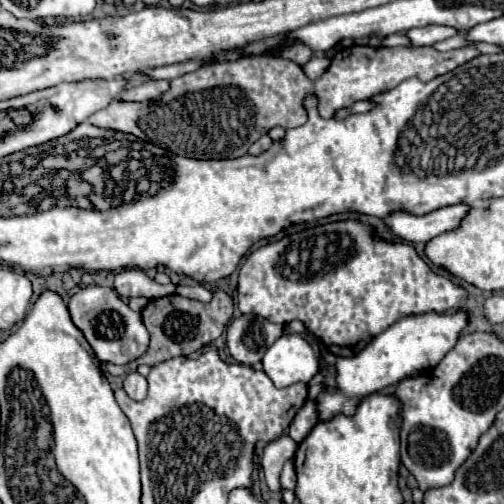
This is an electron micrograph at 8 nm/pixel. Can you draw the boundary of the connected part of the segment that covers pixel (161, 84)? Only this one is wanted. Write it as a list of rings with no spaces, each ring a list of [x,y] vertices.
[[[145,81],[137,87],[123,89],[119,99],[123,99],[123,101],[151,101],[151,99],[161,97],[161,93],[165,93],[165,89],[169,89],[169,81]]]

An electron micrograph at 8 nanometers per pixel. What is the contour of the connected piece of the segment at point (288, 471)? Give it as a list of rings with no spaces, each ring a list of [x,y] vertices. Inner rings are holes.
[[[289,459],[281,471],[281,487],[283,489],[295,489],[295,467],[293,461]]]

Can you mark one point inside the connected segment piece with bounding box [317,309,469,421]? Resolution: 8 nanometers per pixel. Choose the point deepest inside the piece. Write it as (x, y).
(414, 344)

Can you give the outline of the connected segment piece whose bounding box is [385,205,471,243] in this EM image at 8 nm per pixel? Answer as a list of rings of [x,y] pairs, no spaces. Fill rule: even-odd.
[[[451,205],[421,217],[399,211],[385,217],[385,223],[397,237],[409,243],[427,243],[433,237],[447,233],[449,229],[457,229],[457,225],[461,225],[461,217],[465,217],[469,209],[469,205]]]

